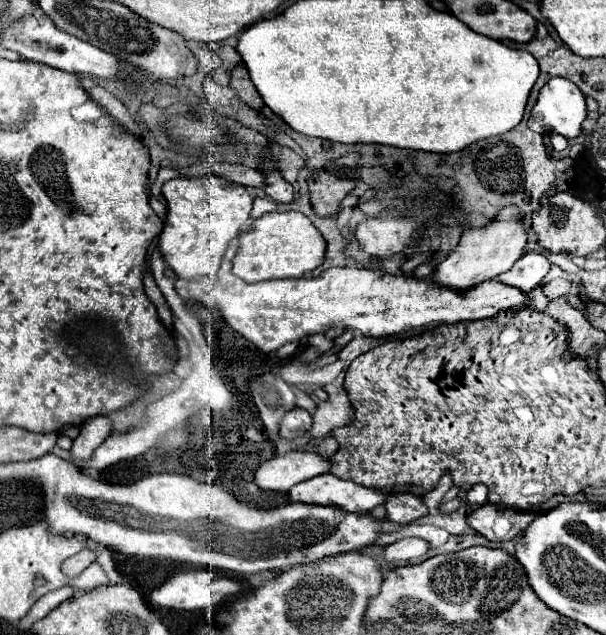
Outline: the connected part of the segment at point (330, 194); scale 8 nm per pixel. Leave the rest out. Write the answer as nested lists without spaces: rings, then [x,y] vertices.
[[[317,171],[309,181],[309,203],[317,217],[335,217],[339,213],[341,199],[353,191],[355,181],[331,175],[329,171]]]

